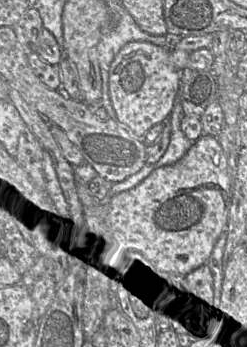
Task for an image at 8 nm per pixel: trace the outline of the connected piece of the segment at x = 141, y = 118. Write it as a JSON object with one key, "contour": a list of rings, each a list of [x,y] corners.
{"contour":[[[131,41],[120,49],[111,63],[109,95],[115,120],[138,138],[170,117],[178,90],[179,71],[163,46],[147,41]]]}

